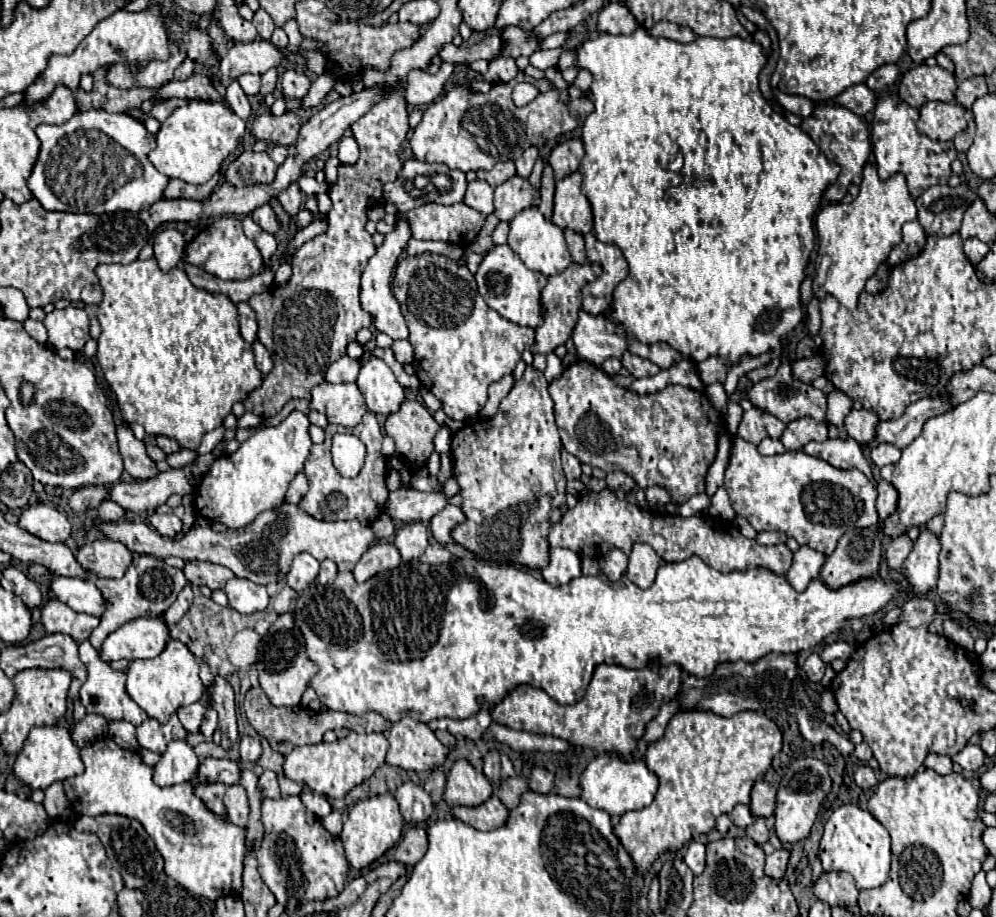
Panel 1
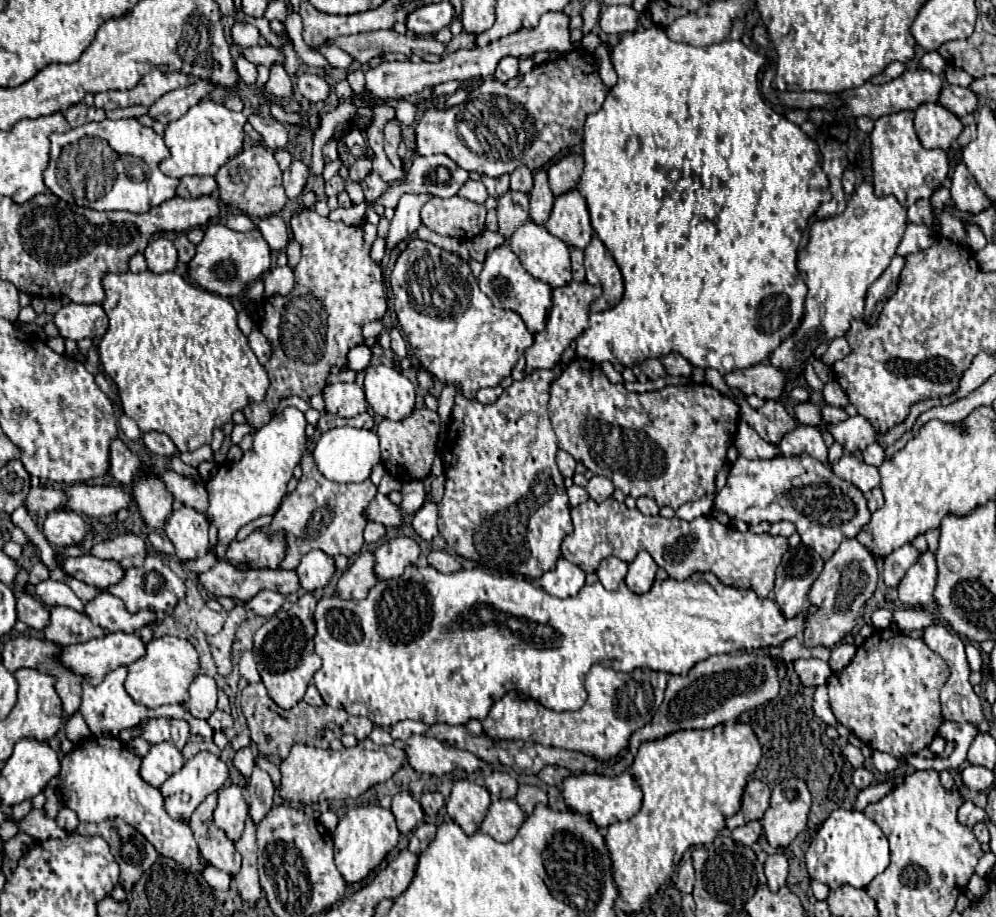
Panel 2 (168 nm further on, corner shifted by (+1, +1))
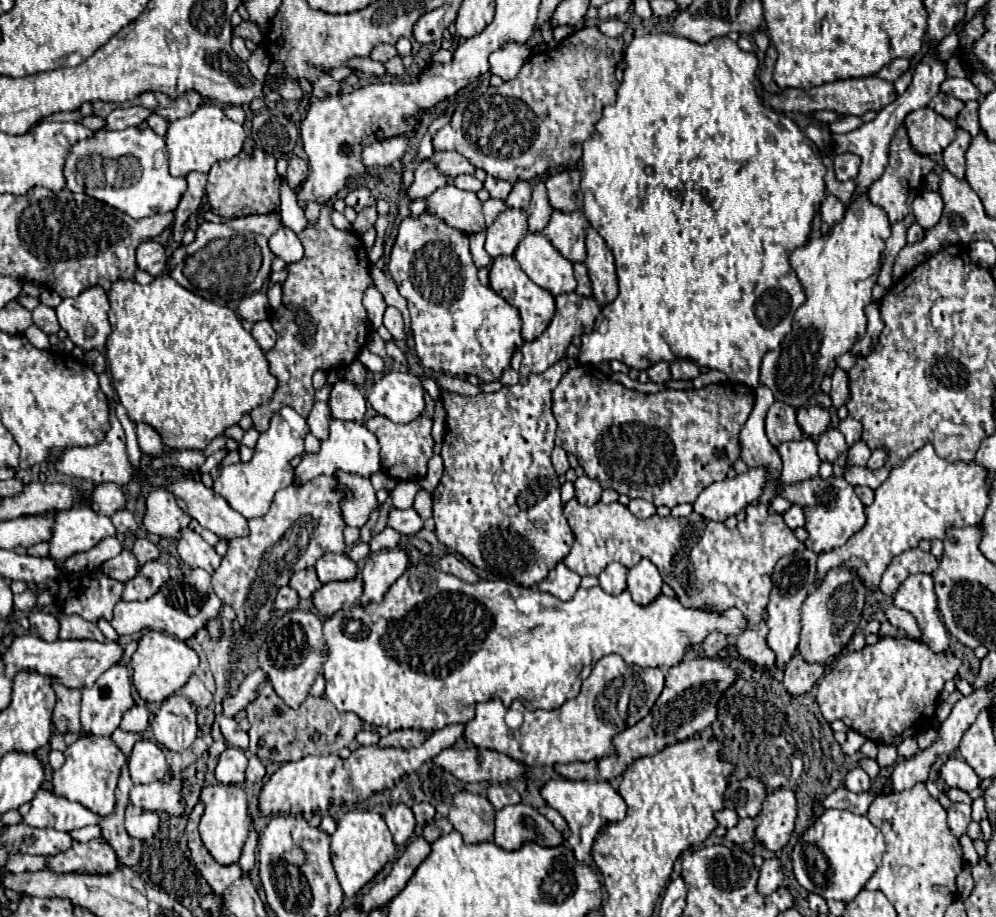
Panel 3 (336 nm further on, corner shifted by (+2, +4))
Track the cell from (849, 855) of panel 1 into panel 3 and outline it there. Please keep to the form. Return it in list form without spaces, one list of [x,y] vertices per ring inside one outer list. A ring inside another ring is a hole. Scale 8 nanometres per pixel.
[[[825,810],[797,840],[791,852],[797,882],[825,900],[853,900],[867,880],[875,874],[885,854],[885,840],[867,816],[849,810]]]

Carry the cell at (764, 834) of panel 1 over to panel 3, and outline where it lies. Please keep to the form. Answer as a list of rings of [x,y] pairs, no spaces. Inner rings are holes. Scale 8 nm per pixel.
[[[743,818],[737,822],[737,826],[729,828],[727,834],[725,834],[725,840],[731,842],[731,844],[745,844],[745,842],[751,842],[755,836],[755,820],[753,818]]]

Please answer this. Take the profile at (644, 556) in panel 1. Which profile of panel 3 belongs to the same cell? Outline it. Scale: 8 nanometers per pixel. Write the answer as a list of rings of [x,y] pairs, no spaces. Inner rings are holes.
[[[643,558],[635,568],[629,570],[627,578],[627,590],[631,592],[635,604],[649,606],[655,596],[661,594],[663,578],[659,576],[655,564],[651,564],[647,558]]]

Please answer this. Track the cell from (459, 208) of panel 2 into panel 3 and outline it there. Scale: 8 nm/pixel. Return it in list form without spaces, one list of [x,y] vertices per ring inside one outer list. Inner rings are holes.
[[[451,182],[443,188],[437,188],[427,198],[427,210],[435,212],[449,226],[463,230],[465,234],[485,232],[485,220],[481,212],[481,200],[475,192],[459,190]]]

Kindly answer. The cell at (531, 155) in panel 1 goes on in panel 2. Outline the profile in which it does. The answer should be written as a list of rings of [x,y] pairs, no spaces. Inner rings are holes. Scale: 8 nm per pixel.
[[[516,167],[516,171],[510,173],[510,189],[528,193],[532,189],[532,171],[528,171],[528,167]]]

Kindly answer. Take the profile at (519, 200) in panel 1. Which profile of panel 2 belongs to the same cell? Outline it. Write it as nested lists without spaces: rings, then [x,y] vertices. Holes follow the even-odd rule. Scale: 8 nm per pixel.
[[[506,191],[498,199],[498,231],[506,239],[514,233],[516,227],[520,227],[524,221],[528,221],[528,195],[522,191]]]

